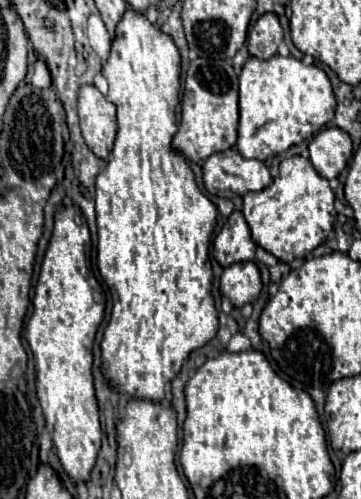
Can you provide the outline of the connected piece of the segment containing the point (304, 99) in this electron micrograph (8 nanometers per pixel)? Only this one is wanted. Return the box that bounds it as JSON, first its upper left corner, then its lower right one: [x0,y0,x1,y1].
[237,54,335,160]

